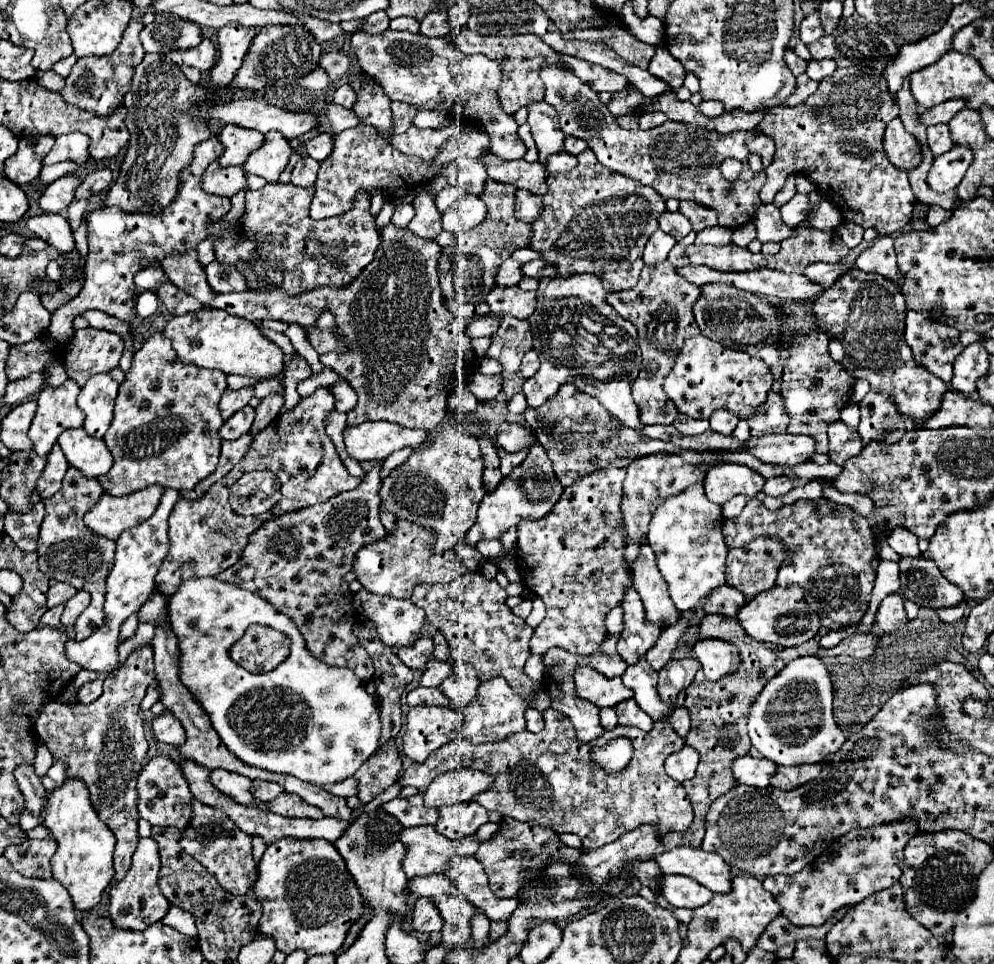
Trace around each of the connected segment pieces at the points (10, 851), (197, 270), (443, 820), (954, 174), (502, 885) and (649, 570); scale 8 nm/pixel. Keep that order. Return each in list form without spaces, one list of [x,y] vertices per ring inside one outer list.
[[[52,836],[44,840],[24,840],[18,846],[8,846],[4,856],[24,876],[50,878],[50,858],[56,852],[56,840]]]
[[[196,250],[192,254],[188,254],[188,256],[168,258],[168,262],[164,262],[162,270],[168,274],[170,282],[176,288],[180,288],[186,294],[194,296],[202,304],[208,302],[208,298],[214,298],[216,296],[216,292],[208,286],[208,282],[204,278],[204,268],[198,262]]]
[[[464,802],[438,810],[436,830],[452,840],[474,834],[482,824],[488,822],[488,810],[478,802]]]
[[[958,144],[952,150],[944,152],[940,158],[934,158],[934,164],[928,172],[930,188],[934,192],[954,190],[964,178],[972,160],[974,160],[972,150],[968,146],[958,146]]]
[[[504,818],[500,822],[500,830],[486,842],[480,844],[480,862],[486,866],[490,876],[490,886],[498,898],[514,898],[516,892],[532,878],[540,876],[544,862],[548,860],[562,860],[562,862],[576,862],[580,858],[580,850],[568,848],[560,842],[554,830],[542,826],[528,826],[526,822],[518,822],[512,818]]]
[[[642,538],[640,556],[632,562],[632,574],[636,574],[634,588],[644,602],[648,620],[656,624],[674,624],[680,614],[676,606],[672,606],[666,580],[656,566],[656,556],[646,538]]]

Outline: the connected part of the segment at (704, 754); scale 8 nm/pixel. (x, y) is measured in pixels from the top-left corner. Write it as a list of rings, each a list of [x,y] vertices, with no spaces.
[[[706,614],[702,618],[700,624],[700,638],[720,638],[726,642],[732,642],[734,646],[738,646],[740,656],[742,656],[742,664],[740,670],[736,674],[732,674],[732,678],[720,678],[718,682],[708,682],[706,688],[706,680],[702,674],[698,674],[692,682],[692,686],[684,688],[680,692],[680,696],[676,698],[674,706],[676,708],[686,708],[690,712],[692,718],[692,728],[686,736],[686,744],[692,746],[694,750],[698,750],[700,754],[700,764],[696,770],[696,776],[692,780],[682,782],[682,786],[686,786],[686,794],[692,802],[694,808],[694,822],[692,826],[684,832],[684,834],[668,834],[668,838],[662,838],[664,850],[672,850],[676,846],[692,846],[692,848],[700,848],[702,840],[704,840],[704,832],[706,832],[706,812],[712,806],[712,802],[716,798],[720,798],[722,794],[730,792],[736,786],[736,778],[732,774],[732,762],[736,758],[742,758],[748,754],[750,750],[750,738],[748,738],[748,730],[746,730],[746,720],[748,720],[748,712],[752,702],[758,698],[760,690],[766,686],[766,682],[770,678],[774,678],[790,660],[798,658],[798,656],[818,656],[818,658],[828,658],[828,656],[838,656],[838,654],[848,654],[854,658],[868,658],[876,646],[878,646],[878,634],[876,632],[868,632],[868,634],[852,634],[848,638],[844,638],[838,646],[830,648],[830,650],[822,650],[818,646],[816,640],[808,640],[804,642],[804,646],[796,646],[796,648],[788,648],[788,650],[780,650],[780,646],[768,646],[768,642],[756,642],[754,638],[748,638],[748,634],[744,632],[744,628],[740,626],[740,622],[736,618],[724,622],[724,618],[716,618],[714,614]]]

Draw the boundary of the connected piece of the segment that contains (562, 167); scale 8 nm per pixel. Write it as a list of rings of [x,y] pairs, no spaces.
[[[566,152],[554,154],[552,158],[548,158],[548,172],[550,174],[554,174],[554,172],[568,172],[568,170],[574,170],[576,164],[578,164],[578,160],[572,154],[566,154]]]

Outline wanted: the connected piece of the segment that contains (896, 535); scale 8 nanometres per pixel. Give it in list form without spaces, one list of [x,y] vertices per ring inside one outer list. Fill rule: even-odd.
[[[894,530],[888,536],[888,544],[894,552],[898,552],[904,558],[918,558],[920,550],[918,550],[918,538],[914,534],[908,534],[908,530]]]

